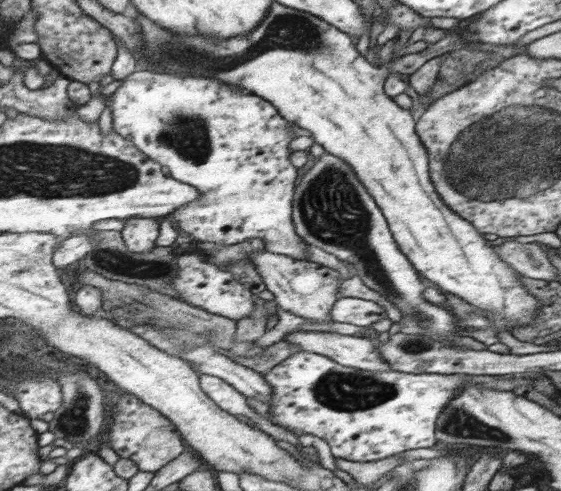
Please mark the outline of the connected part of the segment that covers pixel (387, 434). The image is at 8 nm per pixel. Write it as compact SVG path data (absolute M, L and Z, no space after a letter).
M303 350L287 357L263 377L272 387L268 412L274 424L295 434L319 436L328 442L334 457L355 462L381 460L405 450L438 445L435 424L439 414L469 384L513 392L533 384L533 379L523 375L494 377L357 370Z

